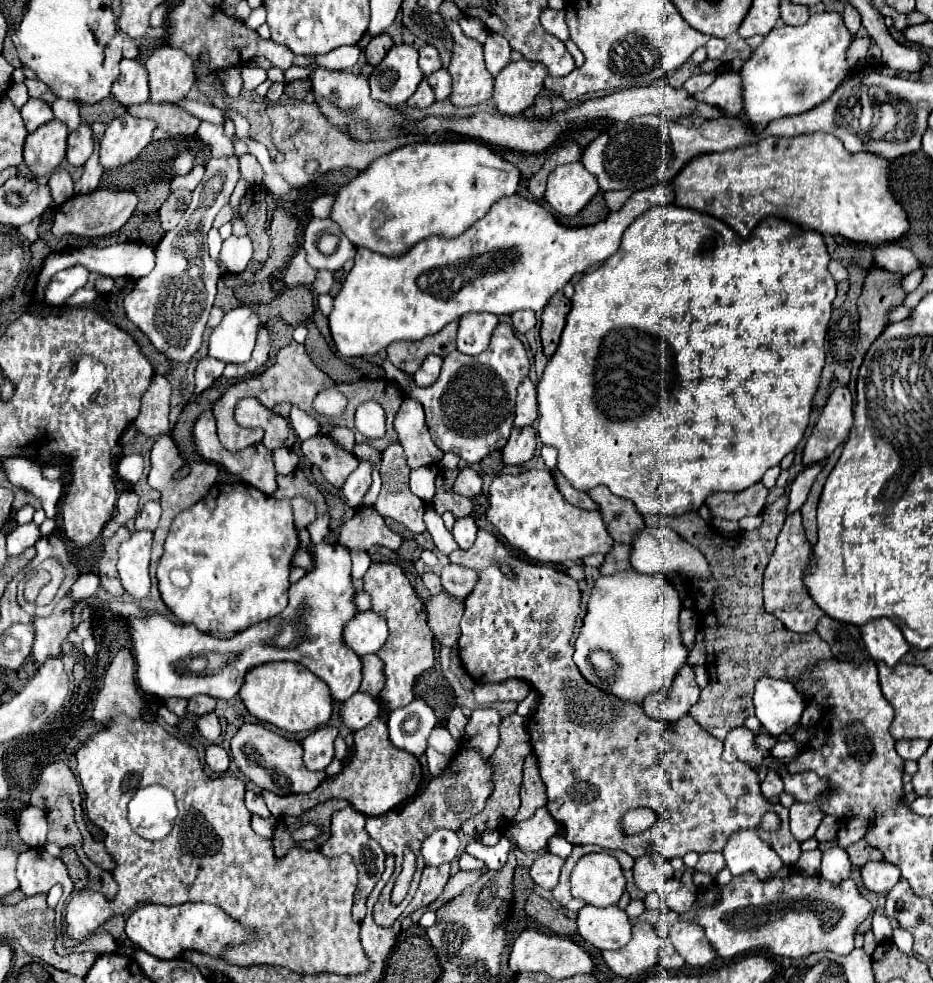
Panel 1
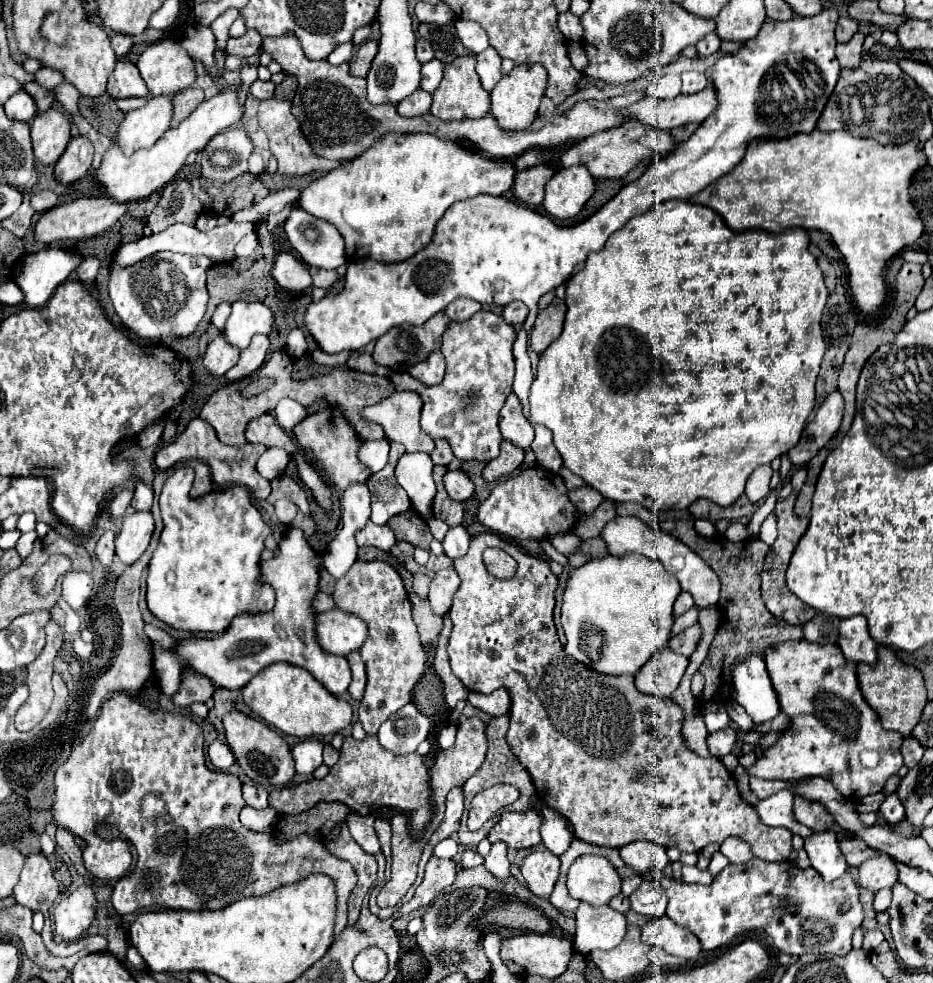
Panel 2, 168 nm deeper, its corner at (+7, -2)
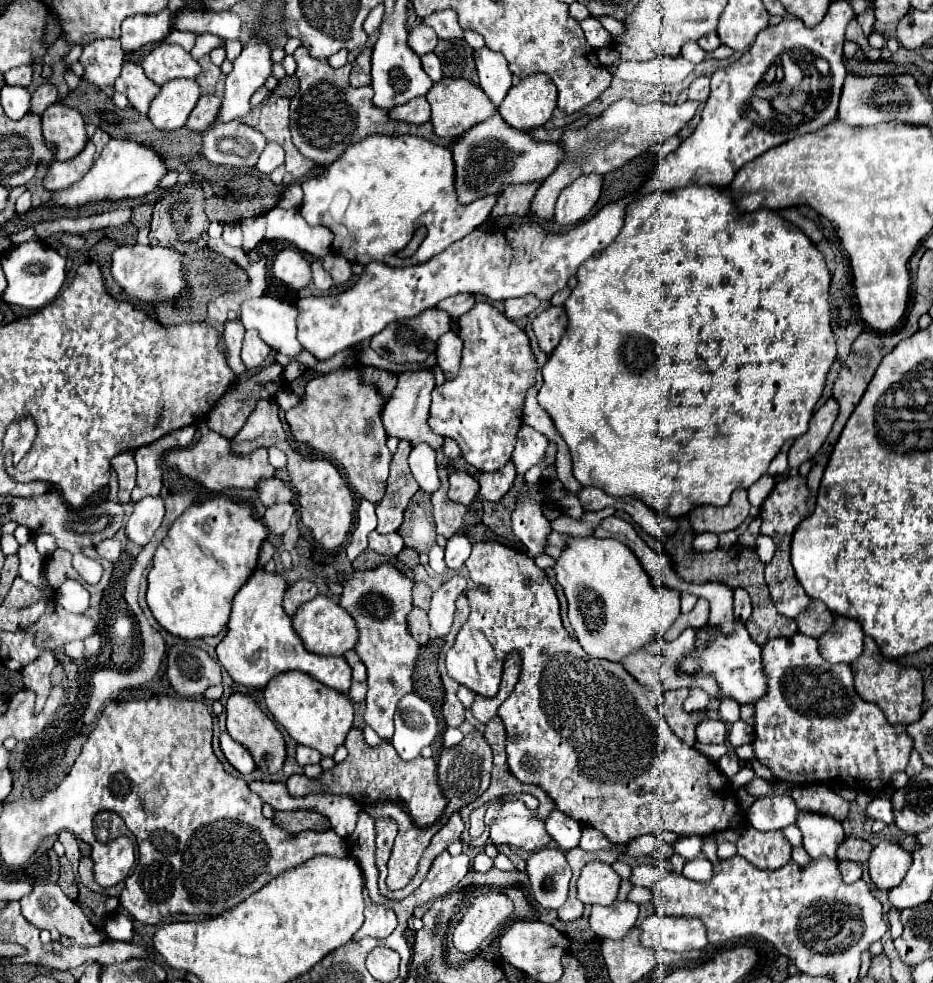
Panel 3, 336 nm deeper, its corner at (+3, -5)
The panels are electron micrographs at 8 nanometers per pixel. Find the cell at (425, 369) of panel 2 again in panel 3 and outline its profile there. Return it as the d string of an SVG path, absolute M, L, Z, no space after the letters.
M449 331L439 339L437 345L437 365L441 367L441 371L445 373L447 379L453 379L459 371L461 365L461 339L457 337L457 333Z

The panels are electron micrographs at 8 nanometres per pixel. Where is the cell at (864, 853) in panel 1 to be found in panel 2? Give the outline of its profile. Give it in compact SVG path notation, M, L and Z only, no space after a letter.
M851 838L841 840L841 852L845 854L849 866L859 866L861 862L875 856L873 848L869 848L863 840L851 840Z

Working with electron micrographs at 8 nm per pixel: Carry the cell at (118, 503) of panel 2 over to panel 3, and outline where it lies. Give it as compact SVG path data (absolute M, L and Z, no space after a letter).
M119 453L111 459L111 467L119 475L119 503L131 501L131 491L135 487L135 459L133 453Z

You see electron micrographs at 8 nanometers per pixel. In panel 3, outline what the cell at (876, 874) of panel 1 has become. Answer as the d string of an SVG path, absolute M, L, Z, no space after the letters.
M881 841L873 847L867 861L869 875L881 891L889 891L903 881L911 861L911 853L905 851L897 841Z

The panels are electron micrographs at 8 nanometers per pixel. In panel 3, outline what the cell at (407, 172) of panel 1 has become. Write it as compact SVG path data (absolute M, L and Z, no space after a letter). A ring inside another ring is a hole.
M369 135L367 139L361 139L353 147L347 147L337 161L333 161L321 175L311 177L301 183L303 187L303 203L299 207L301 217L309 225L323 225L333 231L333 243L331 249L335 253L345 255L353 263L389 263L391 267L403 267L403 265L417 265L425 263L425 259L431 259L439 251L445 251L451 243L463 239L467 233L477 229L481 223L487 221L489 211L493 207L493 201L497 201L497 195L491 195L489 199L479 199L471 205L457 203L453 195L453 155L447 147L429 143L427 139L415 137L415 135L399 135L399 137L387 137L387 135ZM417 227L427 227L427 237L421 243L421 247L415 251L413 257L399 259L397 251L401 251L417 231Z

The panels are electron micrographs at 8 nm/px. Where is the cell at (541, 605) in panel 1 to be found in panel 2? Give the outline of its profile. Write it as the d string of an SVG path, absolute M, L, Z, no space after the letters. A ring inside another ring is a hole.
M485 532L479 536L471 538L471 548L463 558L453 560L457 574L461 576L461 586L455 592L453 598L453 606L449 610L451 622L453 622L453 632L449 638L449 660L451 660L451 670L453 674L469 688L469 690L477 690L484 694L490 694L495 690L505 686L511 694L511 714L509 714L509 730L507 730L507 744L513 750L513 754L519 758L519 762L527 768L527 772L531 774L531 780L535 784L535 788L539 786L537 794L543 800L545 806L553 808L555 812L559 812L571 826L573 826L573 836L589 842L589 844L597 844L597 846L607 846L607 848L623 848L629 842L637 842L637 840L649 840L655 844L661 844L663 848L679 848L681 852L699 852L703 850L707 844L711 842L719 842L725 840L727 836L741 836L745 842L751 844L753 854L765 862L787 862L789 854L791 854L791 830L789 828L769 828L761 822L757 810L747 804L737 790L737 782L733 778L733 774L723 766L721 760L717 758L701 758L699 754L695 754L683 740L683 708L679 704L675 704L673 700L661 700L657 696L645 696L641 694L635 684L633 678L615 678L615 676L601 676L597 672L591 672L591 668L585 668L583 664L579 664L577 660L573 660L571 656L565 654L557 630L555 630L555 622L553 622L553 608L555 608L555 590L559 584L559 578L551 572L549 562L539 560L535 556L529 556L527 552L519 550L515 544L499 538L497 534ZM485 548L501 548L505 550L509 556L515 558L517 562L517 576L513 580L497 580L489 574L489 570L483 564L483 550Z

